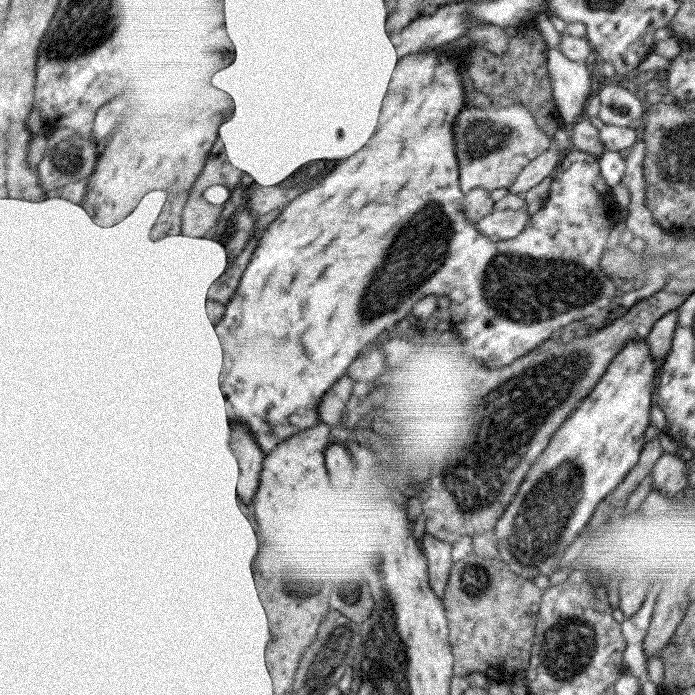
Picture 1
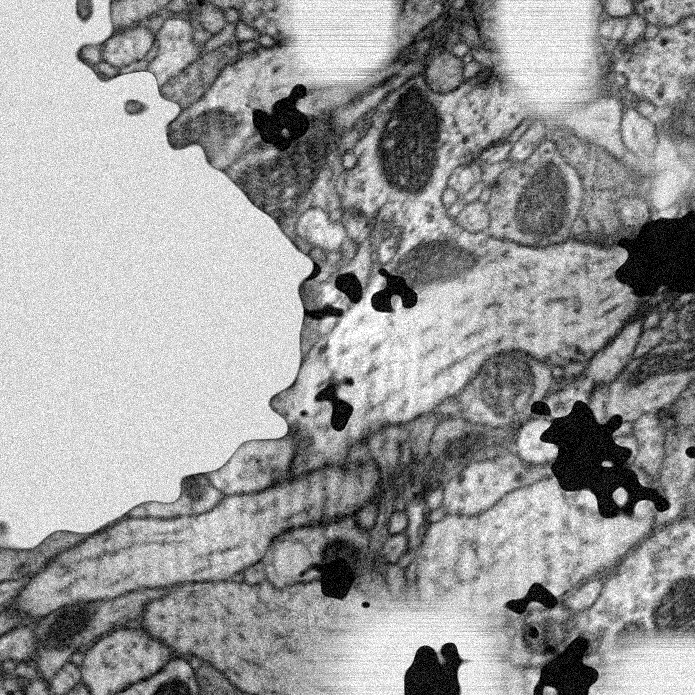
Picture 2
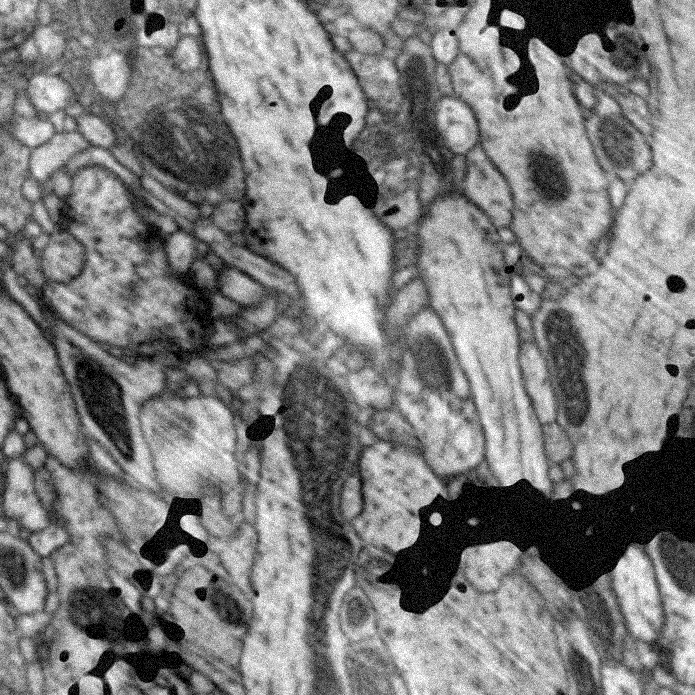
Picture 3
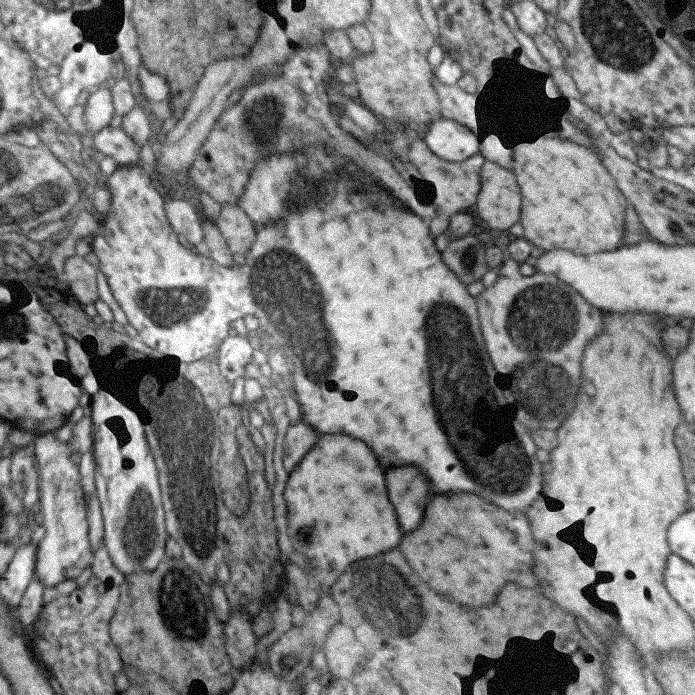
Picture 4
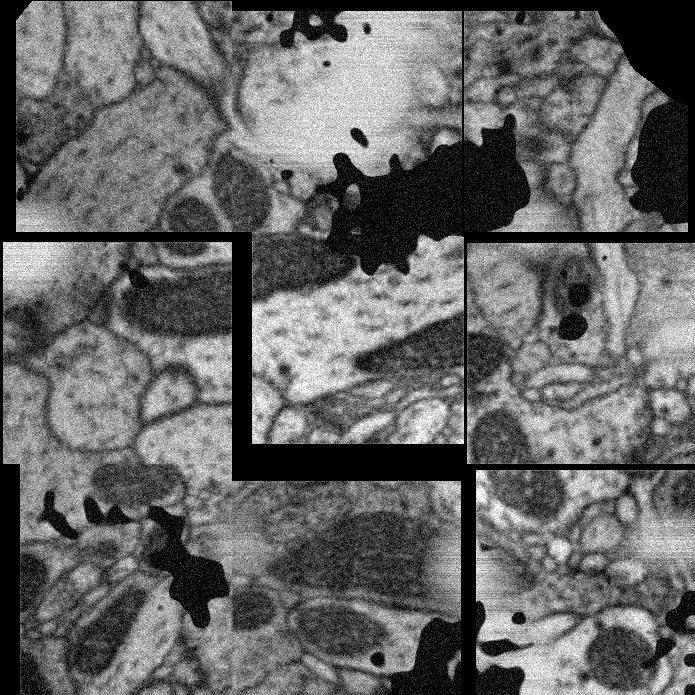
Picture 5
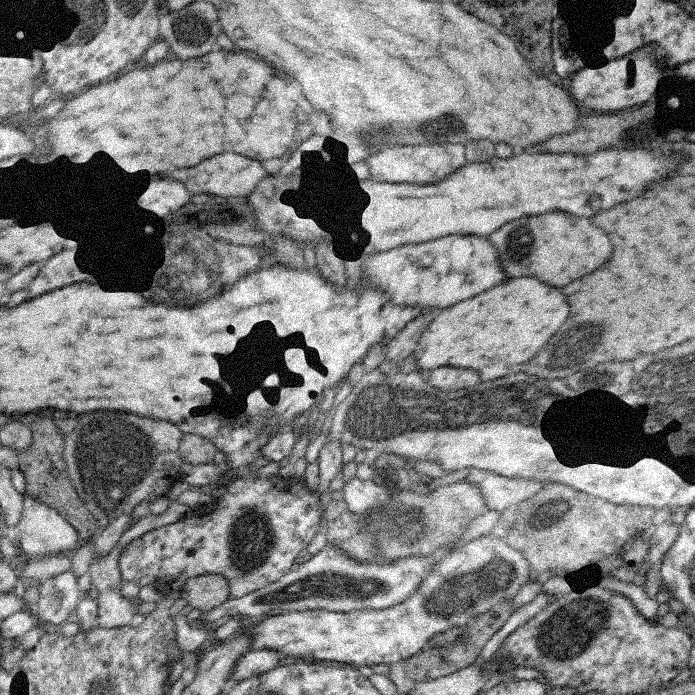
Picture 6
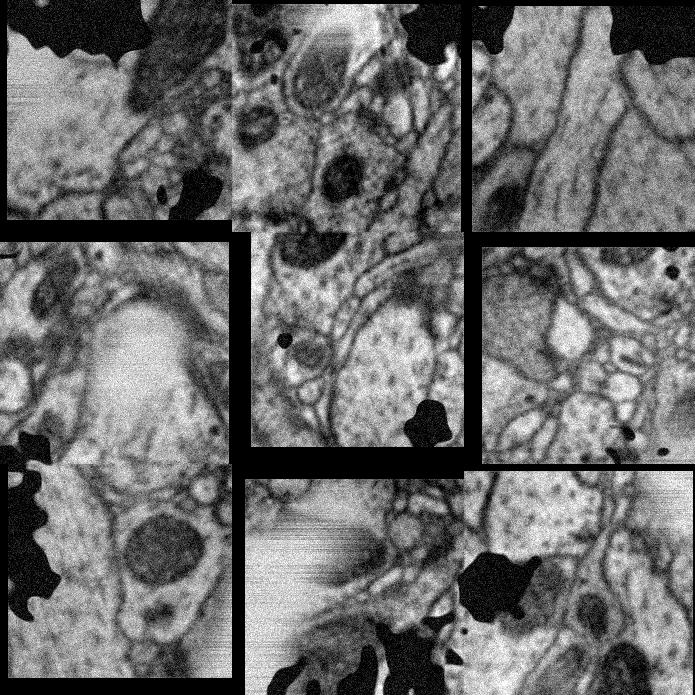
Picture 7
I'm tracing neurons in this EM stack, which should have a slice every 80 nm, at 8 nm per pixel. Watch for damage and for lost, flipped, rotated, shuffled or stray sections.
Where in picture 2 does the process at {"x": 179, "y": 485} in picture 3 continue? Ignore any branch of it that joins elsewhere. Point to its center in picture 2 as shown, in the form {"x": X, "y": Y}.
{"x": 313, "y": 224}

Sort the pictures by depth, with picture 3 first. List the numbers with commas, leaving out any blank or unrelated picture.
3, 6, 2, 1, 7, 5, 4

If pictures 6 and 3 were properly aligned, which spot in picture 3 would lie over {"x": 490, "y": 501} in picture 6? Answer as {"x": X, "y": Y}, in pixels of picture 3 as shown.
{"x": 227, "y": 551}

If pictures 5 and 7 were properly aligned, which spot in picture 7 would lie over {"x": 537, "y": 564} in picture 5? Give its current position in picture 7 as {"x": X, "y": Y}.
{"x": 385, "y": 599}

